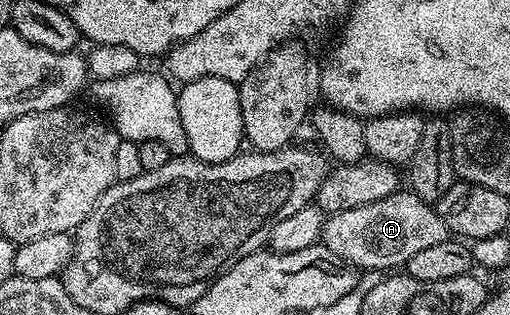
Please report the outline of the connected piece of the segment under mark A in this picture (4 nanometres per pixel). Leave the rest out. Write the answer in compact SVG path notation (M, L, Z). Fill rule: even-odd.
M398 190L384 200L328 215L321 242L327 250L358 269L387 272L404 267L414 253L440 243L450 234L430 203L425 203L414 191Z

